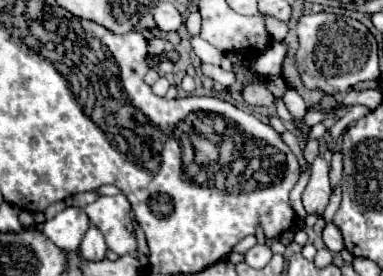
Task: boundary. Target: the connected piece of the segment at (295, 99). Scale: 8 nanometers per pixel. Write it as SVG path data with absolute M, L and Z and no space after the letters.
M288 88L286 90L286 94L282 96L282 100L284 100L284 104L286 104L286 108L290 110L290 114L294 116L294 120L296 120L296 124L300 124L302 126L302 130L304 130L304 134L308 134L308 128L302 124L302 116L304 116L304 112L306 112L306 104L304 104L304 100L302 100L302 96L296 92L296 90L292 90L292 88Z

